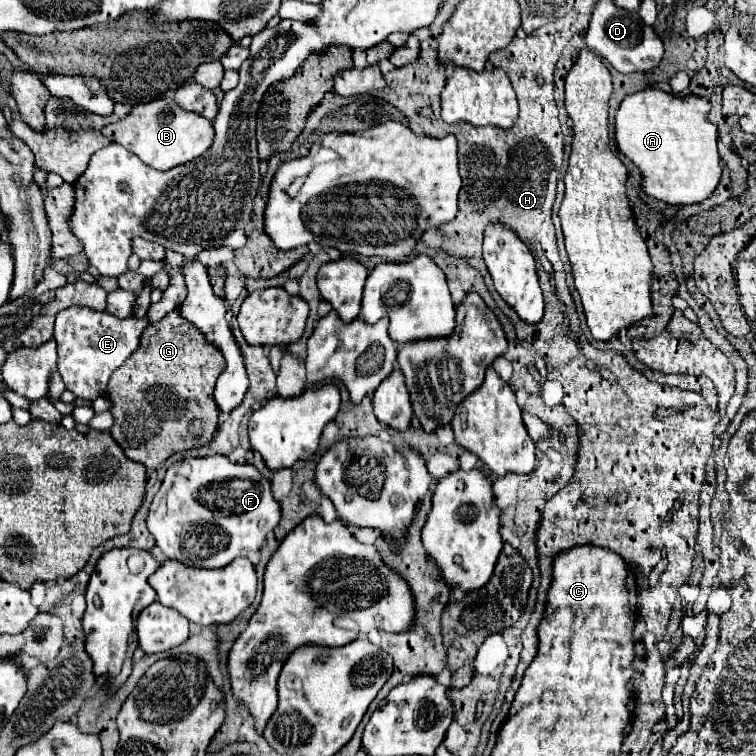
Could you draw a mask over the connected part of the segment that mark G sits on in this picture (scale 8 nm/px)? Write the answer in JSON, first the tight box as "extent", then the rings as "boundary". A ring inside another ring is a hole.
{"extent":[107,309,225,465],"boundary":[[[179,309],[167,313],[161,321],[149,325],[141,335],[139,349],[129,355],[129,359],[117,367],[109,379],[107,397],[113,403],[111,413],[115,423],[111,427],[113,439],[123,441],[123,451],[131,461],[139,461],[143,465],[159,465],[159,453],[181,453],[187,449],[195,449],[195,437],[201,437],[201,447],[207,445],[217,427],[217,405],[213,403],[213,387],[221,371],[225,369],[225,359],[213,343],[205,339],[201,331],[193,323],[181,317]]]}

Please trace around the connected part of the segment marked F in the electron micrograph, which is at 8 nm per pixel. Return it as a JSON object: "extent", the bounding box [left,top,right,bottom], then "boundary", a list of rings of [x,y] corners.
{"extent":[147,455,281,569],"boundary":[[[207,455],[181,459],[167,469],[163,485],[151,503],[147,527],[167,559],[177,559],[191,567],[221,569],[233,559],[247,557],[251,551],[257,551],[263,545],[267,533],[277,527],[279,519],[281,505],[271,493],[271,483],[255,465],[231,463],[225,455]]]}

